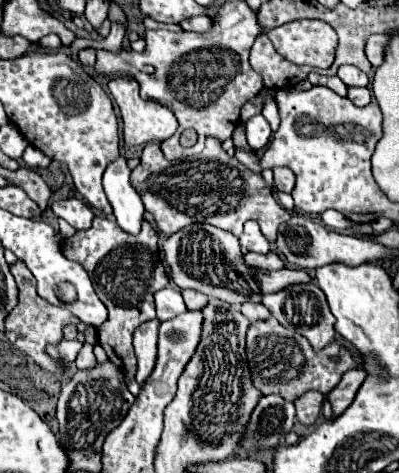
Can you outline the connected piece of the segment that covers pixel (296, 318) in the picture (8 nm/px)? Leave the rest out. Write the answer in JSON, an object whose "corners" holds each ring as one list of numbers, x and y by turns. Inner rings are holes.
{"corners":[[294,284,280,292,268,294,262,298,262,304,272,312,272,316,286,328,292,328,300,332,304,338,310,340,314,350,322,350,328,342,334,340,334,318,328,310,328,302,324,298,324,292,316,284]]}

